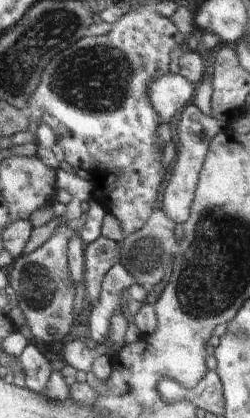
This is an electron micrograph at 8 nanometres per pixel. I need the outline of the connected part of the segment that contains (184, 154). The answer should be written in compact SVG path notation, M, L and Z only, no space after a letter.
M196 103L190 104L183 110L182 119L178 125L178 136L181 140L177 155L177 164L174 168L166 193L164 193L164 211L168 217L172 217L176 223L185 223L192 214L192 205L196 200L197 190L201 183L202 169L208 159L210 147L214 137L222 132L222 121L212 115L206 115Z

